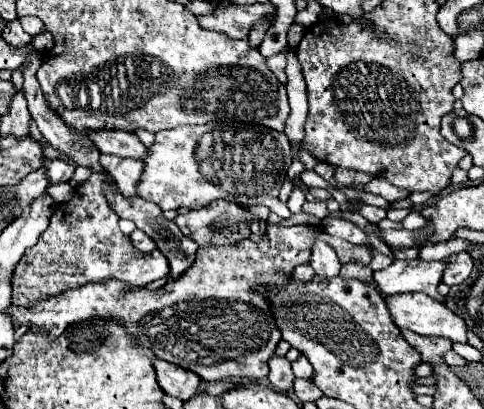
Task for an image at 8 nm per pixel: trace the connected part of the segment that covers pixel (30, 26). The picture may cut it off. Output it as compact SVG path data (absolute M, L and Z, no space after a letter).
M22 17L20 19L20 23L22 23L22 27L24 27L24 31L28 33L28 35L32 35L32 37L36 37L36 35L40 35L40 33L44 33L44 23L38 19L38 17Z

